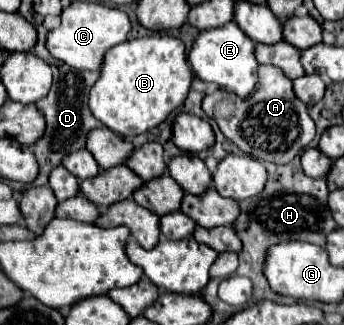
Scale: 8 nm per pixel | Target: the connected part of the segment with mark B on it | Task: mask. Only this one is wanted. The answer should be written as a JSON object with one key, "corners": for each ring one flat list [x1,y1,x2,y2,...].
{"corners":[[148,35,112,47,102,63,100,79,90,91,94,117,112,131,136,137,158,127,184,103,192,85,186,45,170,35]]}

